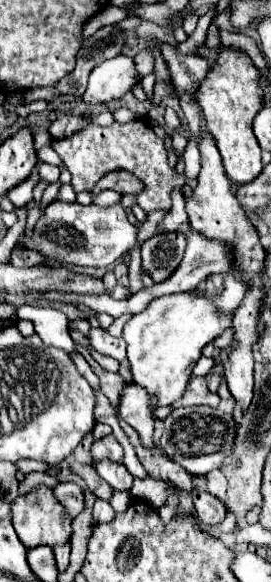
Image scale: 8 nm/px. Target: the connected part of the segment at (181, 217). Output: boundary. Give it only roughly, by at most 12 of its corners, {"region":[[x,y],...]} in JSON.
{"region":[[181,188],[171,192],[173,208],[159,222],[165,232],[185,230],[185,198]]}

